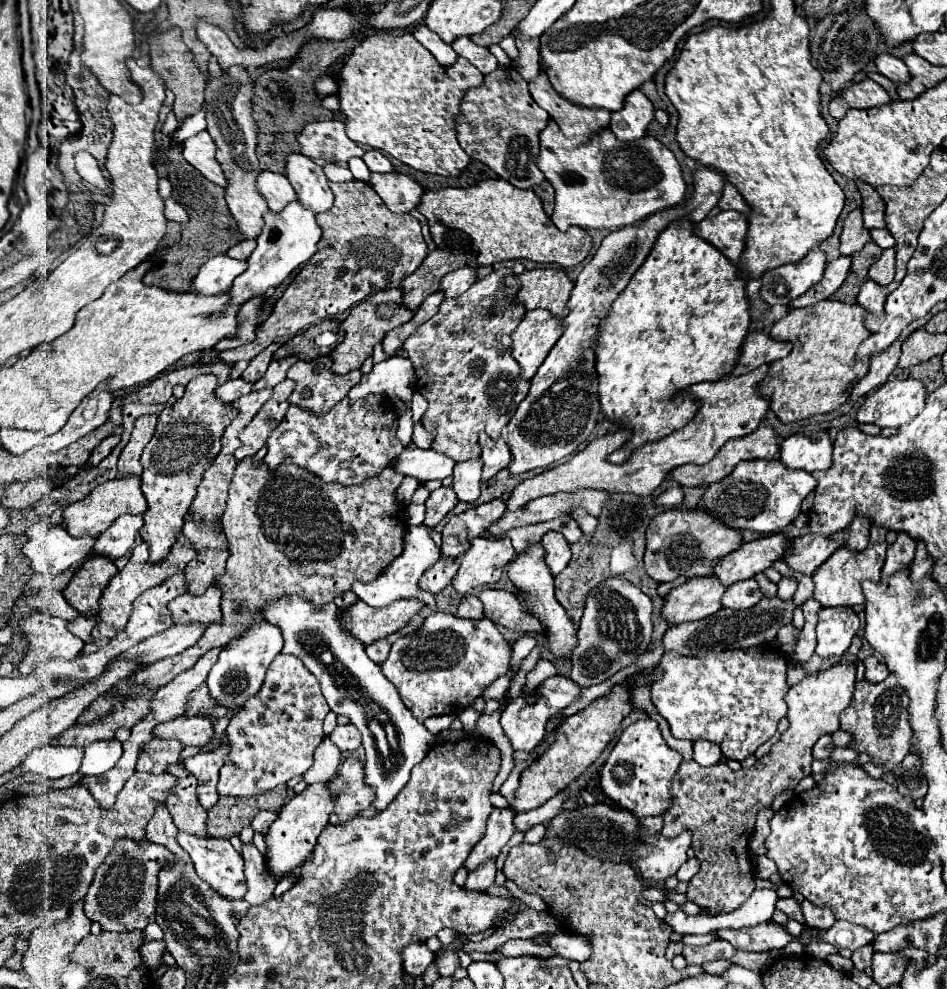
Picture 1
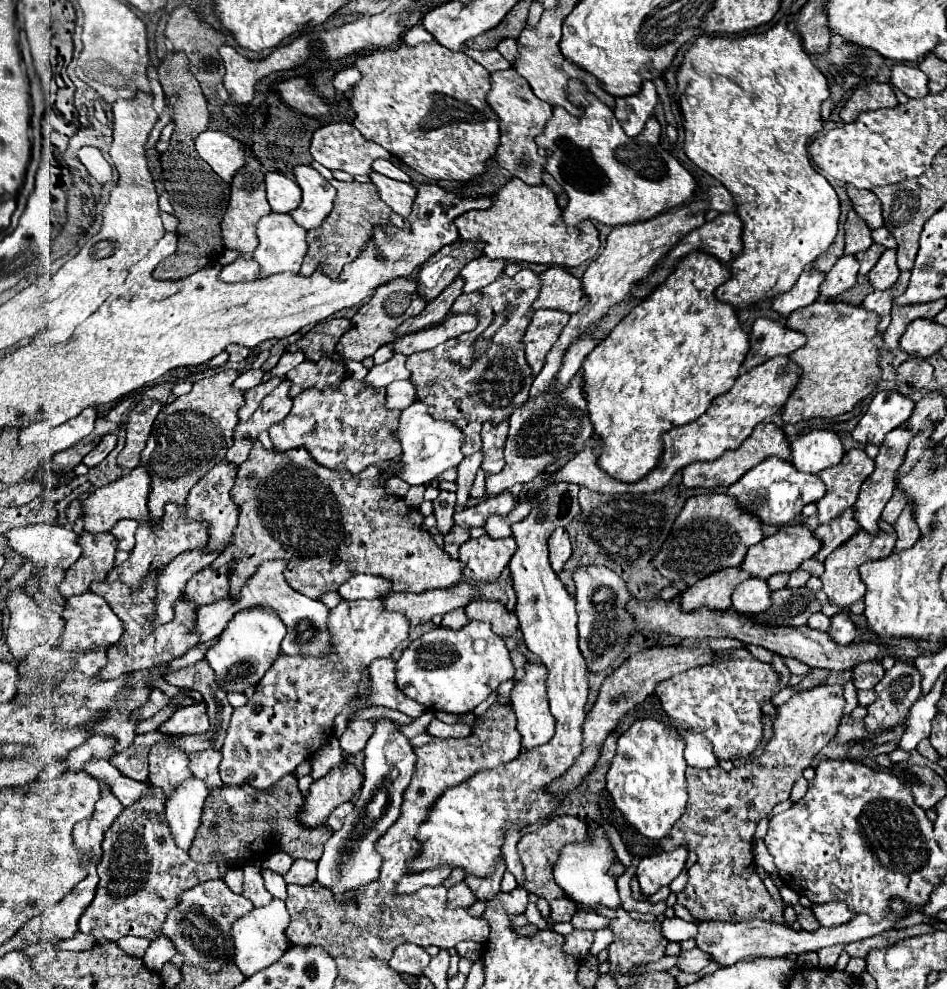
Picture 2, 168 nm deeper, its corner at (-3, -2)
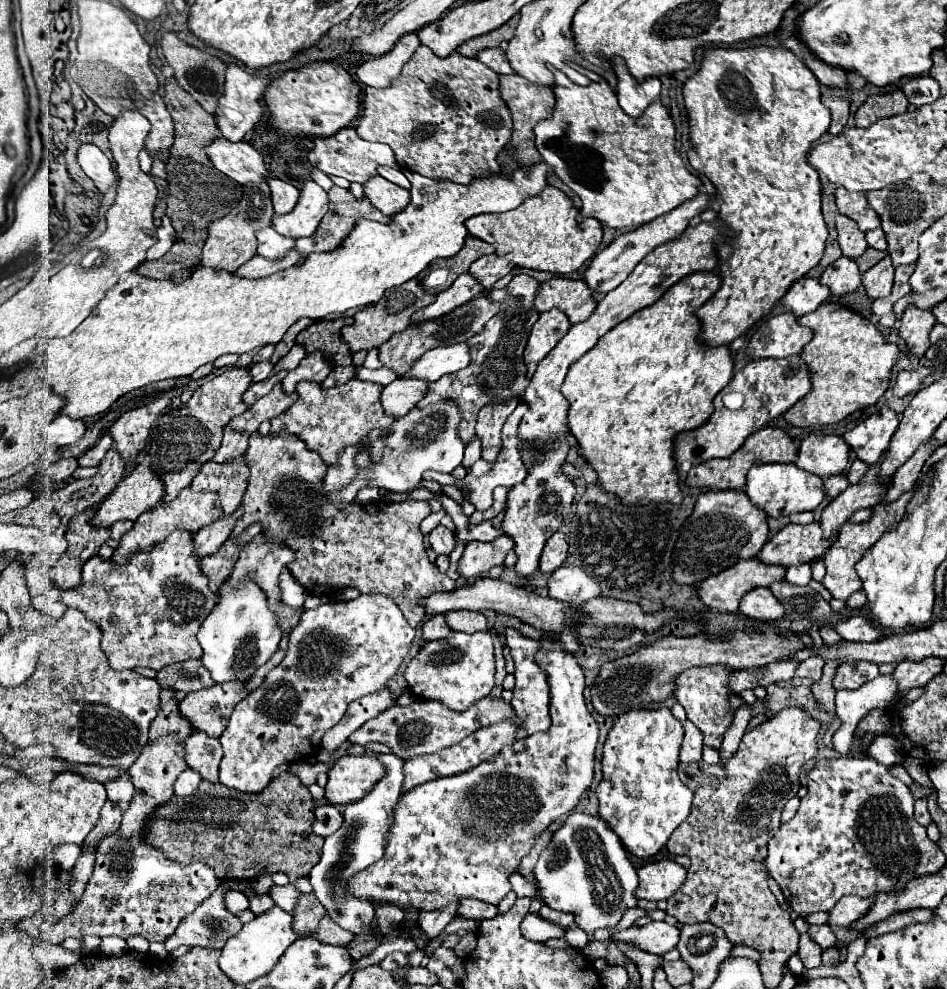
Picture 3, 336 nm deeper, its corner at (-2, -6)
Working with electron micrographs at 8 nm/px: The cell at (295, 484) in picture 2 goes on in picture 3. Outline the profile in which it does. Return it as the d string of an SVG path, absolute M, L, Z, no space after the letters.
M285 429L269 435L259 435L259 431L255 431L249 437L247 465L251 469L251 475L243 497L245 513L235 523L231 535L245 531L253 521L261 521L263 533L269 539L285 541L291 549L295 549L295 561L289 565L289 571L307 589L307 593L323 595L345 587L355 587L357 591L367 595L381 593L395 601L395 605L403 611L411 627L417 627L419 621L425 617L423 601L433 593L455 589L455 581L443 573L437 573L437 567L427 559L425 553L423 533L419 525L431 513L427 501L411 499L403 503L387 501L387 503L369 503L369 505L351 503L343 511L339 511L337 507L329 505L329 501L325 501L321 493L321 477L325 477L327 465L315 451L309 451L297 435L289 431L285 433Z

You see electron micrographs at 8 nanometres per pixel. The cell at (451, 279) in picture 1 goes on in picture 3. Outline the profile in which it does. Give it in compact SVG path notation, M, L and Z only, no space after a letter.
M485 255L485 257L479 257L479 259L471 265L469 273L471 273L477 281L481 281L481 285L483 285L485 289L491 289L497 279L513 273L511 259L513 259L511 255L501 255L501 257L499 257L499 255Z

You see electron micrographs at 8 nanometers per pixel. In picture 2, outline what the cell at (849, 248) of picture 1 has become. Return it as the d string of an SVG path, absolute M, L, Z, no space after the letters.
M850 211L846 219L846 255L856 255L860 251L866 251L870 245L872 237L866 221L860 219L856 211Z

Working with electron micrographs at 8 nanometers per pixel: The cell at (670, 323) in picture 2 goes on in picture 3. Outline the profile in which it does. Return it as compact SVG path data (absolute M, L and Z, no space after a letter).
M693 273L673 285L657 303L641 309L605 333L597 345L577 359L561 387L569 401L569 431L577 439L581 455L595 469L601 487L619 497L621 505L673 503L681 505L673 439L709 421L713 397L733 377L733 357L729 347L705 347L699 339L699 319L695 311L719 289L717 273Z

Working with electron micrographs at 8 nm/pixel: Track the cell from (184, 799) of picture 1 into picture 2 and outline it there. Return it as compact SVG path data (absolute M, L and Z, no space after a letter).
M154 745L150 751L150 785L160 789L166 799L174 793L184 779L190 779L188 755L170 745Z

